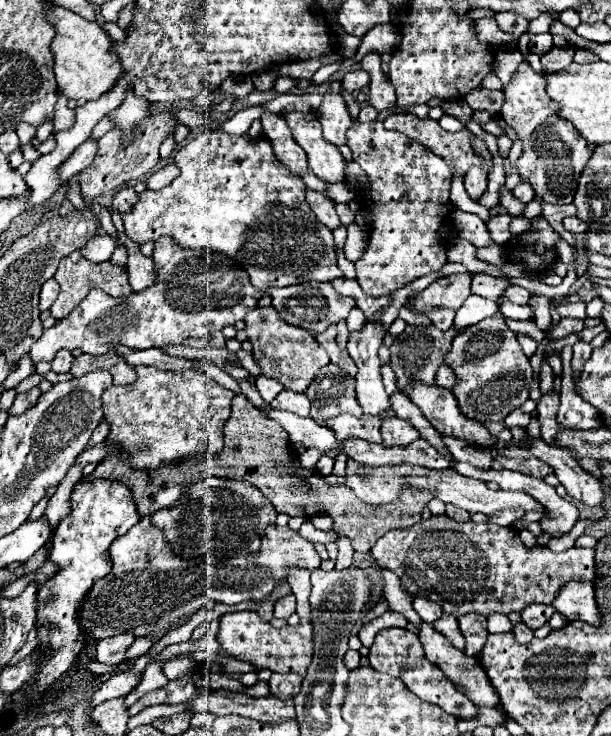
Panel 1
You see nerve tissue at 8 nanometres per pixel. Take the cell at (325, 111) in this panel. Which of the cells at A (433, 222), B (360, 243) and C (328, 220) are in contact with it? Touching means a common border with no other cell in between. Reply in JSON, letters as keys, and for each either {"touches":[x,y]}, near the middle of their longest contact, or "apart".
{"A":{"touches":[347,130]},"B":"apart","C":"apart"}

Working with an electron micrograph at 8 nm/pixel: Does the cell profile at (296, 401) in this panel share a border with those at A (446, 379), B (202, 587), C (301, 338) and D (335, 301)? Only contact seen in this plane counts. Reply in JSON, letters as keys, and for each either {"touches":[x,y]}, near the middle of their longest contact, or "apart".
{"A":"apart","B":"apart","C":{"touches":[294,391]},"D":"apart"}

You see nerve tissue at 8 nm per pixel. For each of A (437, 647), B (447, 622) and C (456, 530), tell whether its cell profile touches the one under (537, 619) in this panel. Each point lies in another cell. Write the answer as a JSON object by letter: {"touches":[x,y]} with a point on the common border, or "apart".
{"A":"apart","B":"apart","C":{"touches":[535,602]}}

